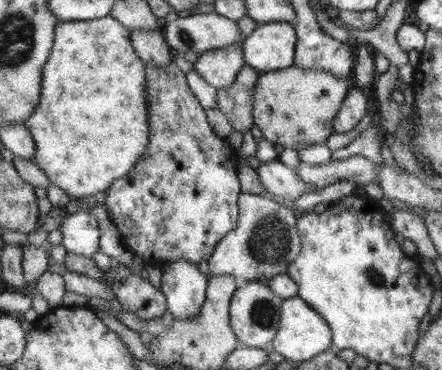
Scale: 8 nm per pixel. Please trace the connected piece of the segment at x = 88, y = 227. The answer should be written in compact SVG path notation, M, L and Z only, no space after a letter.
M77 211L66 214L64 223L59 228L63 234L61 245L67 252L91 258L100 251L100 228L94 214Z

